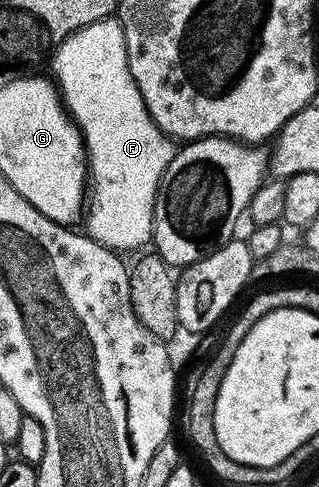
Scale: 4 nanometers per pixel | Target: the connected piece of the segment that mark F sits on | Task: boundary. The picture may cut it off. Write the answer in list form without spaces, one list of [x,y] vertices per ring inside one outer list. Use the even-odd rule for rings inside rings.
[[[114,16],[93,23],[65,39],[53,54],[53,65],[54,61],[53,77],[57,82],[59,96],[63,98],[71,120],[83,134],[83,142],[87,144],[89,200],[85,205],[85,232],[106,249],[142,250],[142,245],[152,240],[155,231],[155,196],[165,175],[165,167],[169,167],[176,155],[176,142],[166,137],[157,123],[153,123],[145,107],[145,99],[141,99],[141,91],[137,91],[137,83],[133,83],[133,75],[129,75],[125,35]]]

